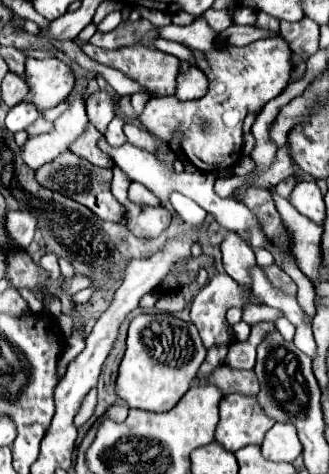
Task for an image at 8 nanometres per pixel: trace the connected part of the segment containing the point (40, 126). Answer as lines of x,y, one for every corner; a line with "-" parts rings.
39,112
37,122
35,122
35,124
31,124
31,126
27,128
27,134
29,134
29,136
37,136
37,134
47,132
51,126
53,126
53,124
51,124
51,122
47,122
47,120
43,118
43,112

